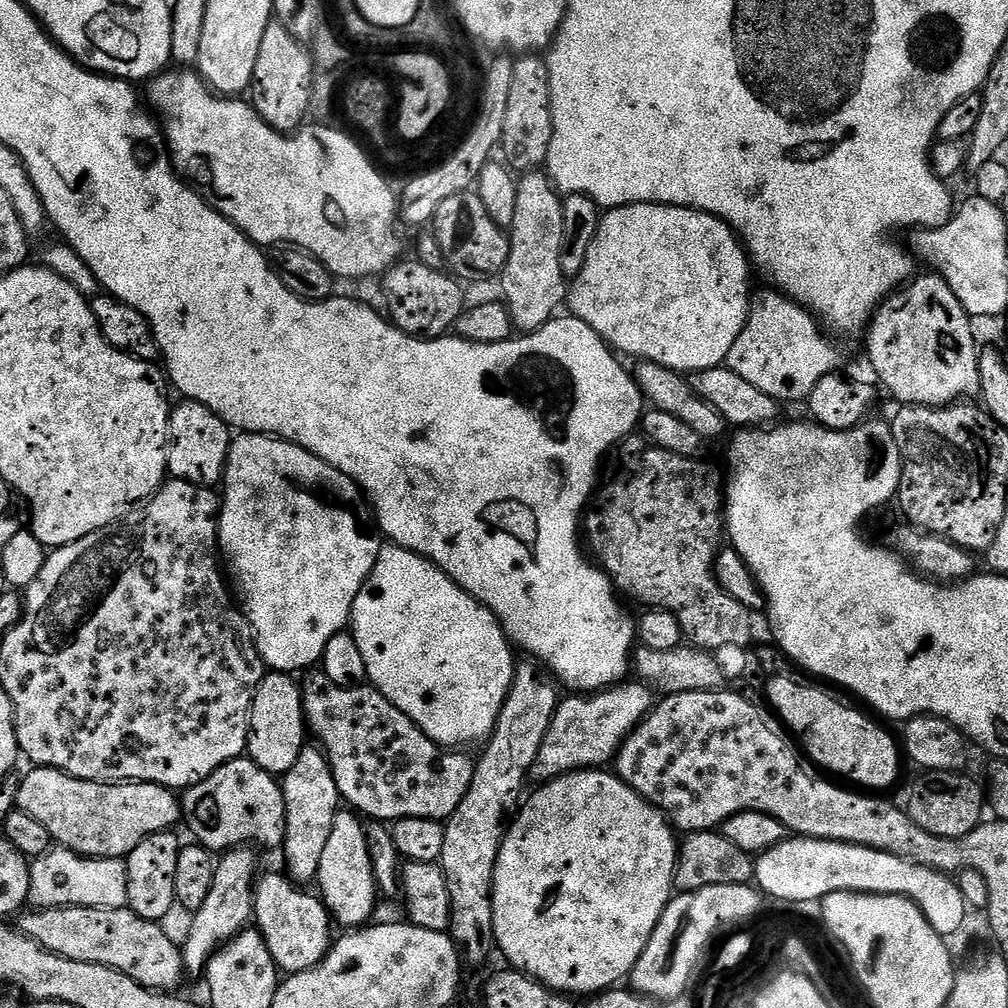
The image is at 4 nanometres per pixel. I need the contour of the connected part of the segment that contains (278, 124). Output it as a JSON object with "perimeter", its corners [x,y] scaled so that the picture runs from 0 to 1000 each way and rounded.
{"perimeter":[[[276,22],[264,26],[256,62],[252,62],[252,77],[248,88],[248,102],[254,112],[274,131],[289,133],[307,118],[310,106],[312,61],[309,51],[294,40]]]}

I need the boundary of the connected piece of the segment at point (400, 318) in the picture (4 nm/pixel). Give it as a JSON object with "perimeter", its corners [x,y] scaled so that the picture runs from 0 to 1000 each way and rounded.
{"perimeter":[[[401,256],[390,262],[381,271],[379,281],[381,302],[385,305],[384,316],[388,317],[395,327],[408,333],[416,333],[422,337],[437,336],[451,326],[452,316],[462,305],[455,277],[449,276],[443,269],[423,264],[412,256]]]}

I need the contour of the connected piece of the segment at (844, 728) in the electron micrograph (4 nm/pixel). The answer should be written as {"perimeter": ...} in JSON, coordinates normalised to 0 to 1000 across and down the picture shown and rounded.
{"perimeter":[[[768,671],[761,678],[765,705],[793,735],[797,745],[801,749],[803,746],[815,761],[849,778],[858,778],[861,784],[881,782],[892,772],[894,743],[890,735],[889,738],[885,735],[884,728],[872,722],[863,711],[856,710],[849,702],[840,702],[835,695],[820,690],[813,683],[793,679],[786,671]]]}

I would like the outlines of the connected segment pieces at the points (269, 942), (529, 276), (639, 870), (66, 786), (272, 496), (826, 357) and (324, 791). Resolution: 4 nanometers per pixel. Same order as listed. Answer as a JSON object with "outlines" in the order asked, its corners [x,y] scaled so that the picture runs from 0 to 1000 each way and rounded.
{"outlines":[[[[282,867],[259,868],[252,878],[250,908],[253,920],[260,927],[264,942],[268,942],[275,961],[282,966],[314,960],[331,936],[330,918],[320,892],[313,887],[309,889],[298,881],[301,880],[295,879]]],[[[535,170],[525,171],[515,176],[513,200],[511,201],[510,220],[506,227],[508,247],[502,260],[498,277],[500,277],[499,301],[504,304],[509,326],[513,330],[533,329],[539,321],[544,320],[557,309],[556,301],[561,301],[565,290],[565,282],[558,268],[558,248],[560,247],[560,200],[557,191],[543,174]]],[[[606,765],[564,766],[563,770],[553,770],[550,774],[537,777],[535,781],[536,783],[528,791],[525,789],[519,795],[516,805],[512,807],[508,814],[507,821],[500,829],[494,847],[494,855],[488,872],[491,939],[508,955],[505,957],[511,963],[522,965],[535,976],[539,976],[541,980],[549,984],[559,984],[567,990],[572,990],[571,988],[587,990],[622,973],[626,969],[627,960],[633,954],[633,950],[637,950],[637,942],[641,942],[649,927],[649,919],[653,919],[659,900],[669,888],[673,829],[660,807],[650,802],[645,796],[641,796],[641,792],[637,792],[628,782],[621,780],[621,776],[617,776],[615,771]]],[[[33,761],[32,767],[25,774],[19,775],[20,783],[16,789],[16,802],[30,808],[46,823],[50,823],[53,834],[61,841],[67,841],[79,849],[90,849],[92,853],[127,850],[146,829],[174,822],[181,813],[181,794],[172,783],[162,782],[159,778],[128,778],[112,776],[98,778],[88,774],[78,774],[57,762]]],[[[238,431],[231,436],[226,447],[226,462],[222,465],[220,477],[220,499],[218,501],[218,515],[214,521],[214,535],[216,548],[224,561],[227,572],[234,574],[233,586],[242,590],[240,606],[246,612],[246,620],[250,623],[250,630],[254,633],[254,644],[263,660],[271,667],[283,669],[301,668],[311,661],[316,660],[319,649],[323,645],[323,637],[331,633],[331,629],[342,626],[349,614],[351,593],[355,593],[355,585],[367,573],[367,565],[371,565],[371,558],[375,558],[375,550],[379,543],[379,532],[368,507],[357,505],[359,489],[353,479],[346,472],[339,470],[331,462],[319,458],[312,450],[308,450],[300,442],[289,440],[286,437],[279,437],[272,433],[257,431]]],[[[772,288],[761,289],[745,299],[742,317],[725,343],[719,362],[769,397],[778,401],[795,400],[801,398],[815,374],[826,372],[832,366],[833,349],[819,335],[816,324],[802,307]]],[[[303,740],[300,748],[296,748],[296,756],[287,766],[281,767],[283,810],[282,834],[280,846],[286,856],[285,868],[291,874],[313,873],[315,859],[319,855],[319,846],[323,844],[323,835],[331,823],[331,812],[338,801],[337,785],[331,776],[329,761],[316,740]]]]}

